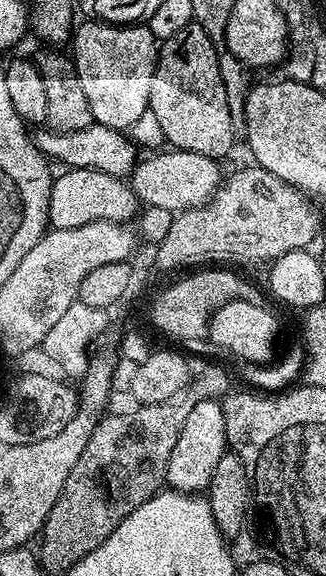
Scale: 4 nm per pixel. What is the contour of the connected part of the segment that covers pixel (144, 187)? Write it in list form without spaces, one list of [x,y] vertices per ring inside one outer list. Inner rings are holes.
[[[161,149],[148,157],[142,158],[131,172],[131,186],[138,204],[146,207],[158,206],[174,213],[189,211],[206,203],[223,182],[222,164],[211,157],[176,149]]]

